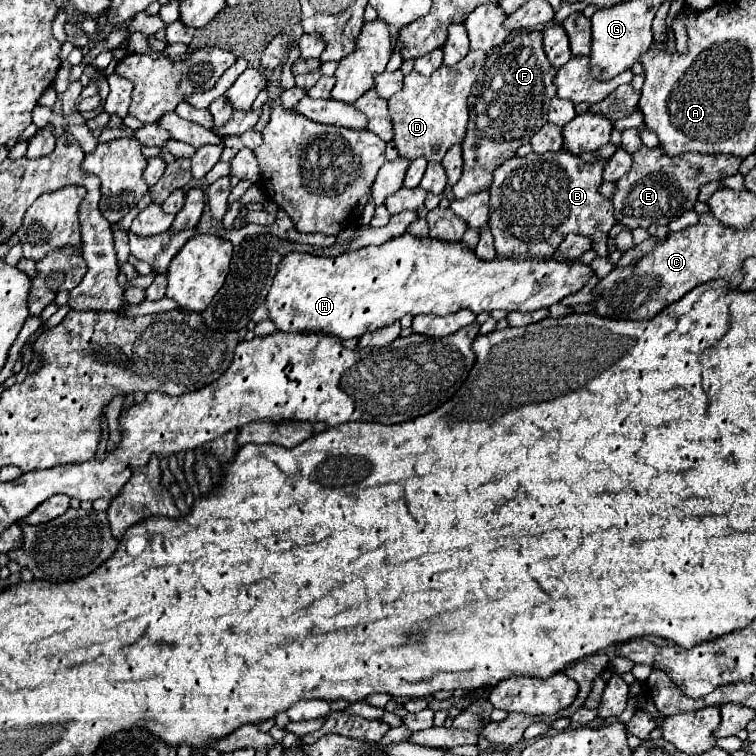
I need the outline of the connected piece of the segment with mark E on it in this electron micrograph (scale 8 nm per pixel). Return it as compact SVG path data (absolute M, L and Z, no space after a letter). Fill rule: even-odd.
M641 147L633 155L631 171L617 181L617 193L611 197L615 207L615 217L619 223L627 225L629 229L635 227L647 229L651 223L669 225L675 217L679 217L687 209L693 209L701 185L709 181L721 181L729 177L731 171L737 173L739 165L741 159L735 159L733 155L685 153L677 157L665 157L659 147L655 149ZM669 171L675 171L673 179L669 179Z

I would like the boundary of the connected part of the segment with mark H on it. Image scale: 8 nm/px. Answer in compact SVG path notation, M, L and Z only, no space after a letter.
M405 233L401 237L389 239L383 245L361 247L357 251L349 251L349 253L343 253L343 255L337 255L337 257L319 257L319 255L309 255L309 253L289 253L289 255L285 255L281 259L281 263L279 263L279 271L277 271L277 275L273 279L273 285L269 289L265 305L267 305L267 311L269 311L269 319L283 333L321 333L323 331L323 333L331 333L331 335L335 335L335 337L339 337L343 341L343 339L351 339L351 337L361 337L367 331L375 331L375 329L387 327L391 323L399 321L403 315L427 315L427 313L449 315L449 313L455 313L459 309L471 309L475 315L479 315L483 311L495 311L495 309L535 311L535 309L549 307L549 305L561 301L569 293L579 291L587 283L587 279L591 275L593 275L591 267L583 265L581 261L555 261L555 259L493 259L493 261L481 261L481 259L477 259L477 255L473 251L465 249L461 243L445 243L445 241L431 239L431 237L417 239L411 233Z

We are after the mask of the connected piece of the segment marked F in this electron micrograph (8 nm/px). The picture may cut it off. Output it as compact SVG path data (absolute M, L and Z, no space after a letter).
M539 29L523 31L487 55L485 71L477 75L469 95L469 125L461 143L465 163L461 179L453 185L455 199L489 189L493 171L503 161L515 157L517 149L529 143L531 135L547 123L545 107L557 91L553 87L553 75L555 67L543 51L543 31Z

